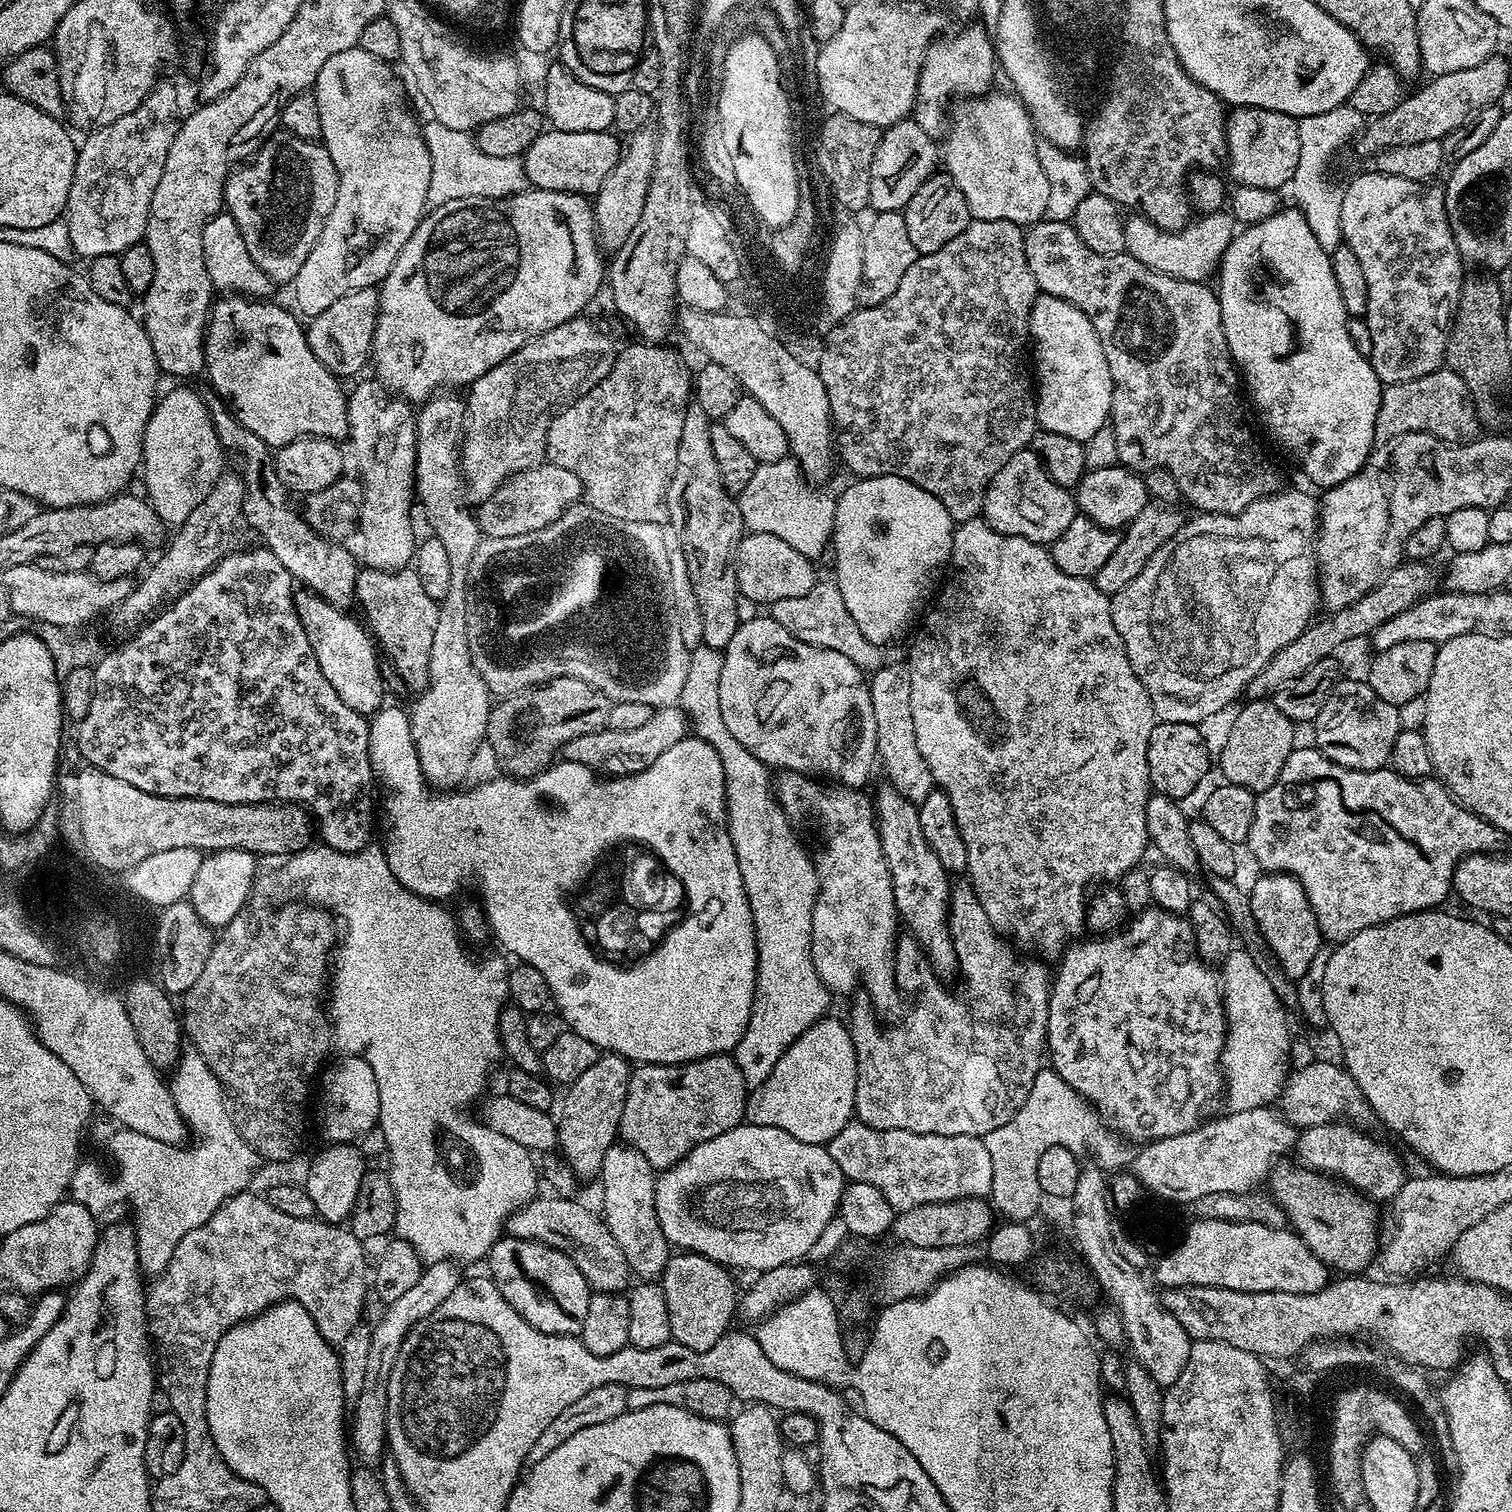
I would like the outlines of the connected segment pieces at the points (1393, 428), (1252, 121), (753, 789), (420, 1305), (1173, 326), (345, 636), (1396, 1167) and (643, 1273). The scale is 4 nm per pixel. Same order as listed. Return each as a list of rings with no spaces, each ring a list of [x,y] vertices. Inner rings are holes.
[[[1441,366],[1437,372],[1426,374],[1422,378],[1414,378],[1410,382],[1398,382],[1397,384],[1387,385],[1380,393],[1380,409],[1378,410],[1378,418],[1376,419],[1376,435],[1380,438],[1389,436],[1401,436],[1407,432],[1428,432],[1431,436],[1436,436],[1439,440],[1446,440],[1449,444],[1468,444],[1471,440],[1477,439],[1481,435],[1482,421],[1476,414],[1476,405],[1472,402],[1472,397],[1468,395],[1468,388],[1462,382],[1462,378],[1457,372],[1452,372],[1447,366]]]
[[[1233,107],[1230,119],[1227,121],[1224,132],[1226,141],[1226,160],[1232,163],[1228,172],[1236,179],[1237,185],[1258,186],[1262,190],[1271,188],[1280,190],[1291,185],[1294,178],[1294,170],[1298,170],[1298,123],[1290,114],[1282,114],[1265,108],[1237,108]]]
[[[703,643],[690,650],[688,675],[684,681],[679,705],[688,717],[693,733],[700,740],[714,747],[722,761],[726,802],[728,803],[728,833],[734,842],[738,854],[738,866],[742,870],[744,889],[748,905],[752,911],[752,925],[756,931],[756,989],[752,999],[752,1013],[748,1019],[742,1038],[736,1043],[734,1059],[742,1078],[749,1085],[757,1086],[774,1070],[775,1063],[795,1042],[796,1036],[826,1016],[829,1011],[830,993],[827,986],[818,978],[810,954],[810,930],[812,929],[812,907],[816,901],[818,874],[813,857],[796,841],[793,821],[784,813],[776,801],[774,780],[768,772],[769,765],[754,757],[738,738],[734,737],[726,722],[722,720],[722,708],[719,706],[719,679],[722,674],[723,653]]]
[[[451,1260],[431,1261],[418,1278],[418,1283],[411,1290],[406,1290],[402,1298],[394,1298],[394,1302],[383,1309],[385,1312],[381,1314],[380,1321],[371,1329],[365,1385],[350,1408],[350,1448],[361,1465],[376,1466],[385,1459],[388,1442],[388,1373],[410,1329],[434,1314],[434,1310],[438,1310],[438,1306],[442,1306],[442,1302],[454,1294],[462,1279],[460,1268],[459,1263]]]
[[[1047,218],[1038,224],[1033,224],[1025,231],[1024,249],[1026,250],[1026,262],[1030,266],[1030,274],[1034,274],[1036,287],[1043,295],[1057,296],[1082,310],[1086,318],[1094,326],[1098,338],[1102,342],[1102,350],[1106,354],[1106,362],[1110,366],[1110,378],[1112,379],[1112,414],[1110,425],[1117,439],[1117,458],[1121,465],[1131,468],[1134,472],[1145,474],[1154,471],[1155,468],[1164,468],[1174,476],[1181,497],[1196,507],[1197,513],[1213,512],[1214,514],[1226,514],[1234,516],[1236,513],[1246,510],[1254,502],[1258,502],[1264,496],[1273,496],[1281,491],[1280,472],[1268,461],[1266,453],[1260,449],[1254,433],[1248,429],[1244,421],[1244,412],[1240,409],[1240,392],[1242,396],[1242,380],[1238,375],[1238,369],[1232,363],[1232,355],[1226,346],[1226,334],[1222,330],[1222,310],[1220,309],[1220,297],[1215,291],[1207,287],[1207,283],[1198,281],[1184,281],[1180,277],[1168,276],[1166,273],[1151,269],[1144,265],[1126,251],[1118,254],[1098,254],[1078,238],[1078,230],[1067,220],[1049,220]]]
[[[300,591],[294,596],[296,613],[302,622],[302,630],[306,630],[306,638],[310,638],[310,650],[314,650],[314,658],[318,658],[318,666],[322,666],[326,682],[334,686],[338,698],[342,698],[342,702],[346,702],[350,710],[371,717],[385,703],[386,697],[384,676],[380,673],[381,657],[369,629],[359,619],[356,621],[354,617],[348,616],[352,614],[345,609],[336,608],[331,602],[324,600],[317,592]]]
[[[1348,1122],[1316,1124],[1312,1128],[1303,1129],[1294,1145],[1295,1151],[1300,1151],[1299,1161],[1317,1172],[1331,1174],[1344,1183],[1351,1184],[1356,1191],[1369,1198],[1389,1201],[1402,1190],[1406,1179],[1399,1154],[1390,1145],[1383,1144],[1364,1132],[1355,1132],[1351,1123],[1344,1123]]]
[[[623,1142],[612,1144],[610,1150],[606,1150],[606,1158],[602,1158],[599,1184],[604,1191],[604,1222],[610,1234],[614,1234],[614,1242],[622,1246],[629,1269],[635,1275],[637,1272],[644,1282],[659,1277],[668,1264],[670,1245],[662,1234],[662,1226],[658,1226],[654,1206],[656,1176],[650,1162],[646,1162],[646,1158],[634,1146]]]

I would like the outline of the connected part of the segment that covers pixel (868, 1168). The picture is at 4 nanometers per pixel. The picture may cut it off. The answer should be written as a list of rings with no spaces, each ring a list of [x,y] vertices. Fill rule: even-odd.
[[[853,1119],[834,1134],[826,1147],[845,1178],[878,1186],[897,1213],[930,1202],[967,1196],[984,1198],[992,1191],[990,1152],[979,1136],[918,1134],[897,1128],[875,1128]]]

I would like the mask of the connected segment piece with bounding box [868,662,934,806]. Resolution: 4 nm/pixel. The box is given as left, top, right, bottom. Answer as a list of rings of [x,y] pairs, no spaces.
[[[885,662],[868,680],[870,702],[874,706],[874,726],[876,727],[876,754],[879,763],[884,763],[887,783],[902,794],[911,804],[919,805],[926,794],[934,791],[930,766],[918,750],[918,737],[914,734],[914,718],[910,714],[910,674],[907,663]]]

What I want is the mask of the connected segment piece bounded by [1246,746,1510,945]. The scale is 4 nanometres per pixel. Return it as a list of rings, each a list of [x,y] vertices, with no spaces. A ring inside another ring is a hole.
[[[1297,746],[1292,749],[1290,758],[1282,766],[1274,786],[1270,786],[1265,792],[1257,795],[1254,822],[1250,826],[1246,848],[1252,851],[1253,858],[1264,867],[1261,869],[1265,873],[1284,872],[1287,876],[1292,876],[1298,882],[1302,882],[1302,888],[1306,890],[1306,898],[1314,910],[1314,918],[1318,918],[1321,937],[1325,941],[1332,940],[1328,942],[1337,945],[1344,943],[1345,940],[1354,938],[1354,934],[1358,934],[1362,930],[1385,924],[1399,916],[1409,916],[1412,912],[1426,912],[1439,909],[1443,905],[1440,903],[1447,896],[1450,896],[1452,892],[1452,875],[1463,856],[1473,852],[1491,852],[1496,854],[1501,850],[1507,849],[1504,848],[1507,844],[1510,844],[1510,837],[1505,832],[1498,830],[1492,824],[1488,824],[1478,814],[1474,814],[1469,808],[1458,803],[1453,798],[1451,792],[1435,778],[1408,780],[1404,776],[1399,776],[1397,772],[1393,772],[1391,767],[1388,766],[1378,770],[1370,770],[1369,772],[1350,770],[1346,766],[1338,766],[1334,762],[1330,762],[1330,758],[1326,758],[1320,753],[1319,748],[1315,746],[1309,746],[1309,748]]]

